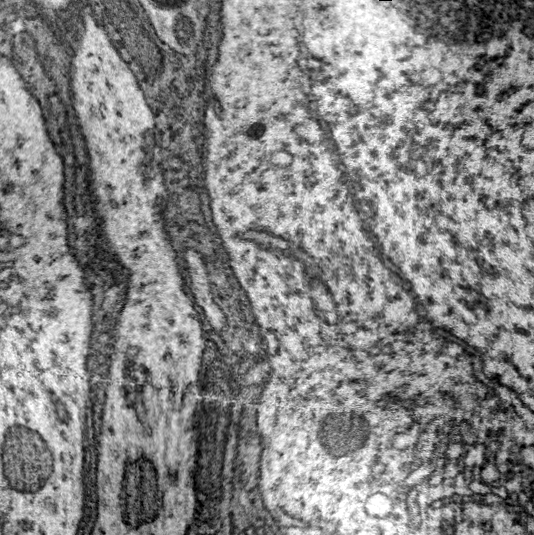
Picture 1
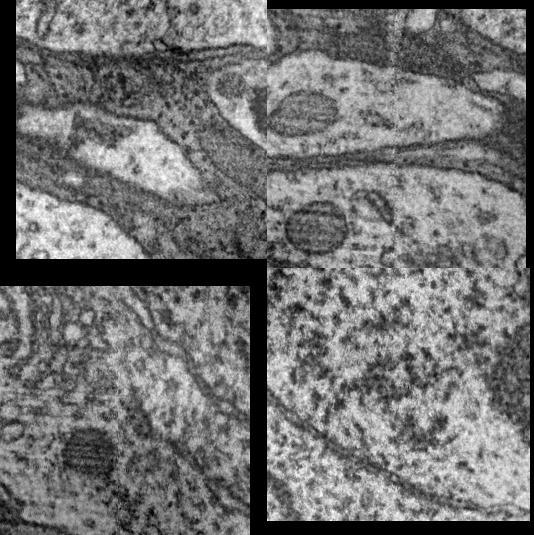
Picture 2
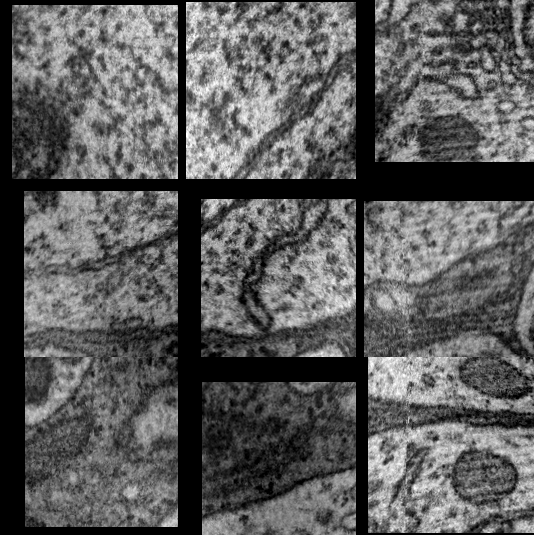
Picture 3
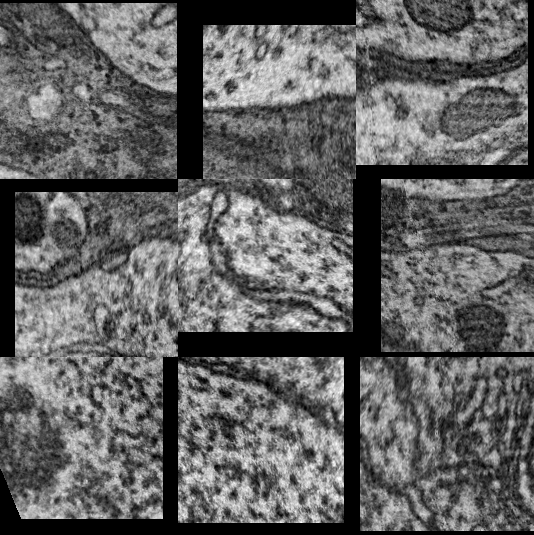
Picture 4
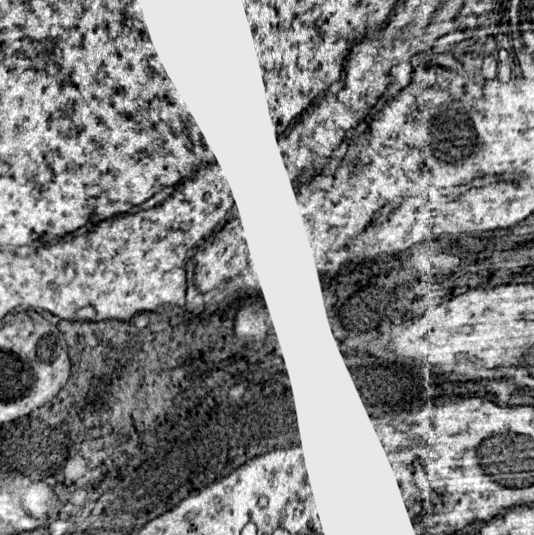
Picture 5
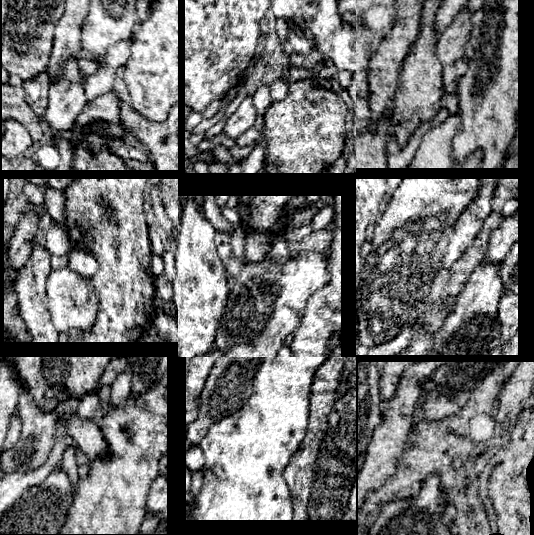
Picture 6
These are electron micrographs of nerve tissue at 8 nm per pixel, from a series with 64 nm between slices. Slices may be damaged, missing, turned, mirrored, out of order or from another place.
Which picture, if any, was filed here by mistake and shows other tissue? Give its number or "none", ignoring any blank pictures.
6

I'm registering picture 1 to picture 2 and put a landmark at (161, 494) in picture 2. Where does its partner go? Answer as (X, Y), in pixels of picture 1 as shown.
(325, 371)

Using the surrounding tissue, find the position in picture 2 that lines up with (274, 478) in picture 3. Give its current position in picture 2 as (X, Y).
(24, 165)

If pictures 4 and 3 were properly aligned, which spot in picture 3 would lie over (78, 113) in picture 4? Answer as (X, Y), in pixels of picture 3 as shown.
(123, 463)

